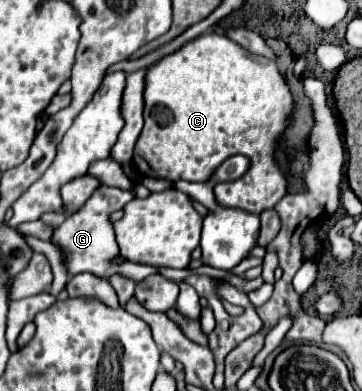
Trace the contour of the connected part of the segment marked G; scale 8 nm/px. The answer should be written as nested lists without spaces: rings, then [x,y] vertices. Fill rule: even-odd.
[[[97,187],[95,193],[87,199],[87,203],[73,215],[69,215],[55,231],[51,237],[51,243],[59,247],[61,255],[63,255],[63,263],[69,271],[69,275],[79,275],[79,273],[93,273],[95,277],[101,279],[109,279],[113,275],[121,275],[127,279],[133,279],[135,283],[143,281],[149,275],[159,273],[157,267],[151,265],[135,265],[131,261],[123,261],[123,263],[115,263],[115,257],[119,257],[119,247],[115,241],[115,233],[109,221],[109,213],[123,209],[125,203],[129,203],[133,199],[131,191],[123,191],[123,189],[115,189],[115,187]]]

